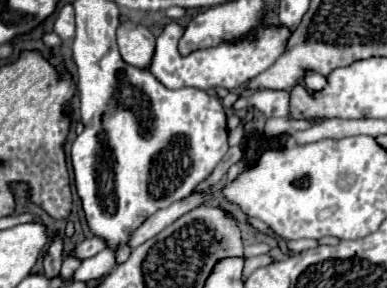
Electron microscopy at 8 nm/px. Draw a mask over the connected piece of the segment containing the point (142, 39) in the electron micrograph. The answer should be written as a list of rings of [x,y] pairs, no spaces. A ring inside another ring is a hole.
[[[123,22],[117,28],[117,46],[127,64],[147,68],[155,52],[155,36],[143,24]]]

